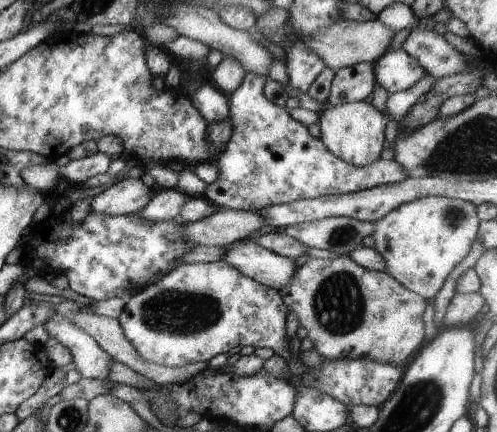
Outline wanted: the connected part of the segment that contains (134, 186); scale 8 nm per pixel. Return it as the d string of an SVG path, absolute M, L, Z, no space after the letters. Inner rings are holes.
M138 176L126 177L91 198L89 213L105 215L136 213L152 198L156 189L144 185Z

